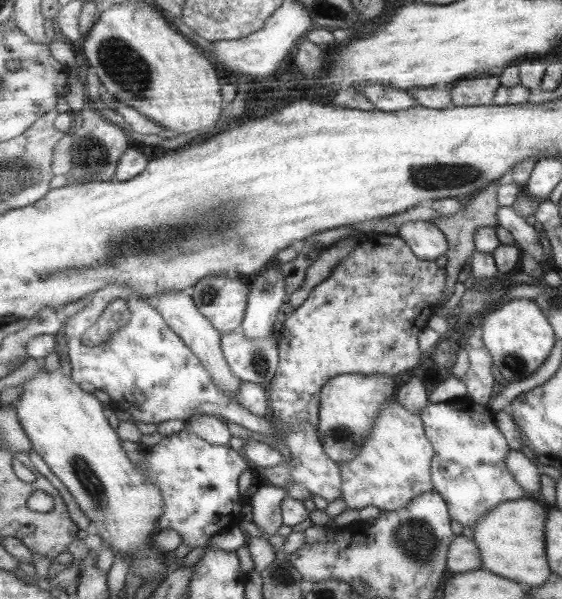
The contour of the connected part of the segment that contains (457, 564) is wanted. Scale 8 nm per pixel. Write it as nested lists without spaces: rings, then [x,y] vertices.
[[[457,533],[456,539],[448,548],[448,569],[452,573],[466,573],[483,567],[483,558],[480,557],[479,546],[475,541],[461,533]]]

